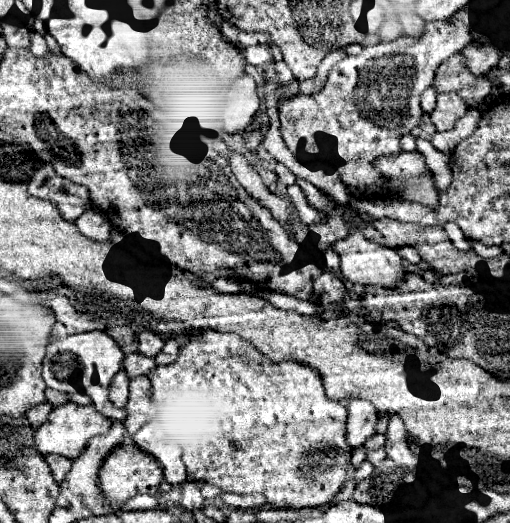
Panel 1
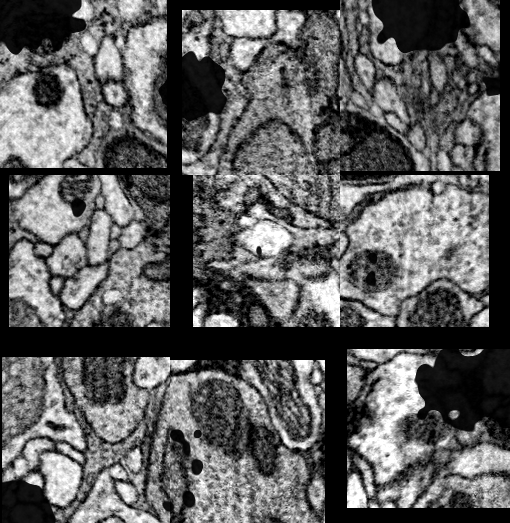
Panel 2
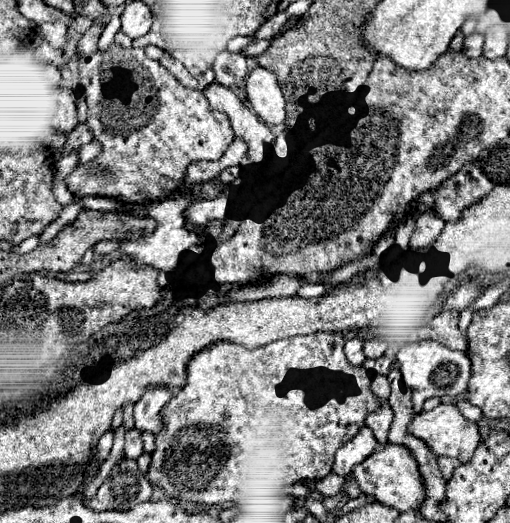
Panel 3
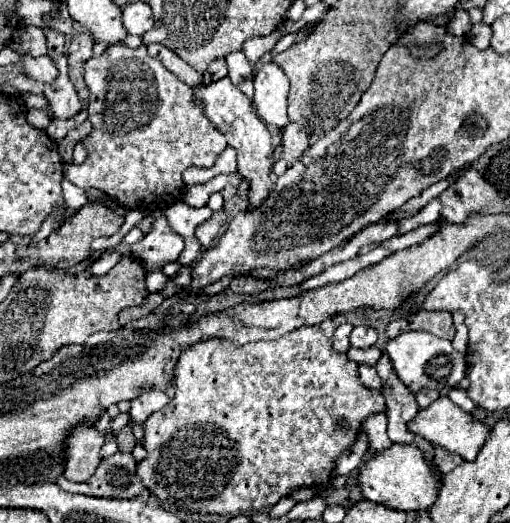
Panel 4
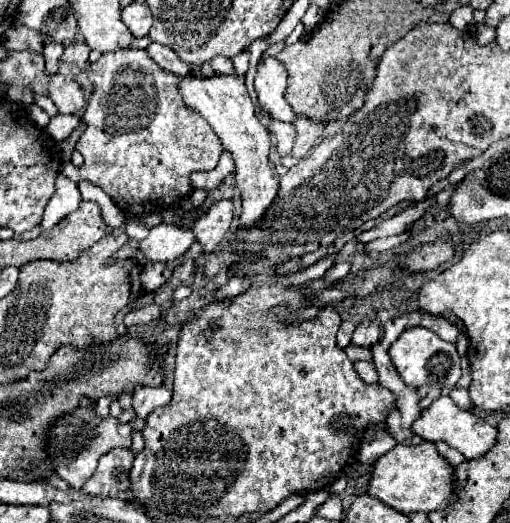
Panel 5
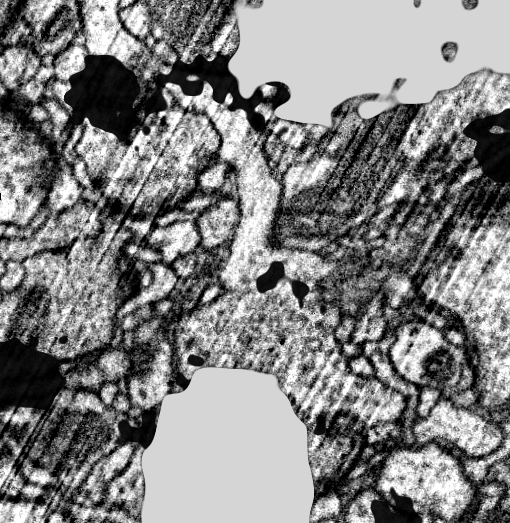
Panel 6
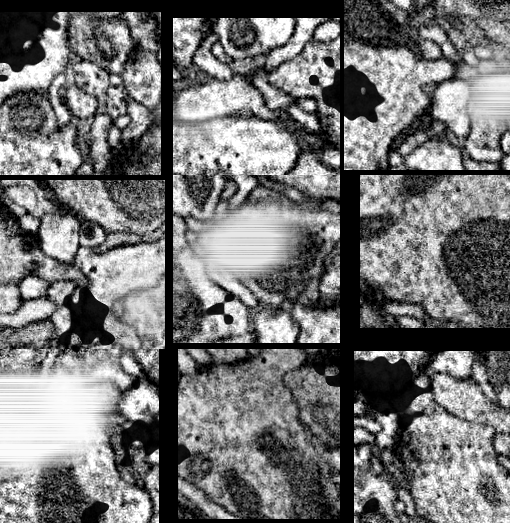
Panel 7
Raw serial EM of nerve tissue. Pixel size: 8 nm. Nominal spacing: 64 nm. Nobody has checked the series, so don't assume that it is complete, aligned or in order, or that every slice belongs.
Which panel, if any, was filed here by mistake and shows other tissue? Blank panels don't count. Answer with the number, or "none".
2

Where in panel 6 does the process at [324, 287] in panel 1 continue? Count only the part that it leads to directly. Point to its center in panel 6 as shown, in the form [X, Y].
[184, 268]

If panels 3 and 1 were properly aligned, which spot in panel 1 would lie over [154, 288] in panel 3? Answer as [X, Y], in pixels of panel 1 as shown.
[363, 296]

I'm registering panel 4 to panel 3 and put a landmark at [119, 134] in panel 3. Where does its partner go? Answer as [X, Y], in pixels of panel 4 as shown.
[119, 132]

